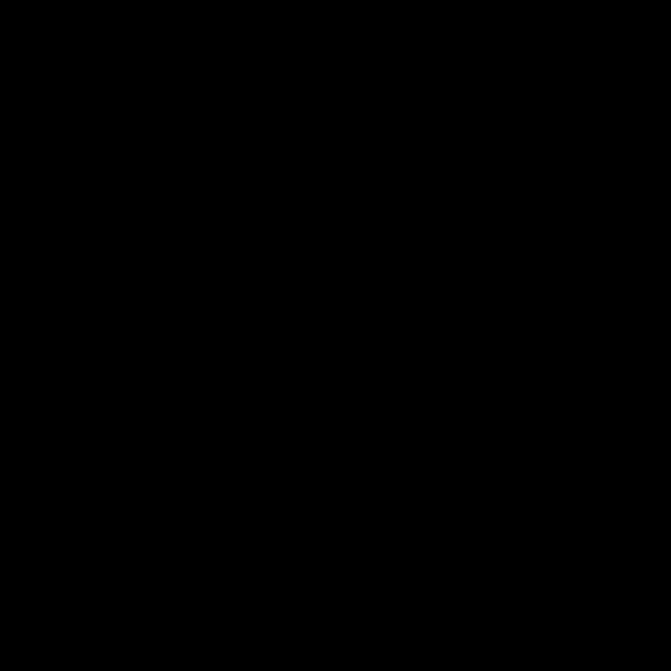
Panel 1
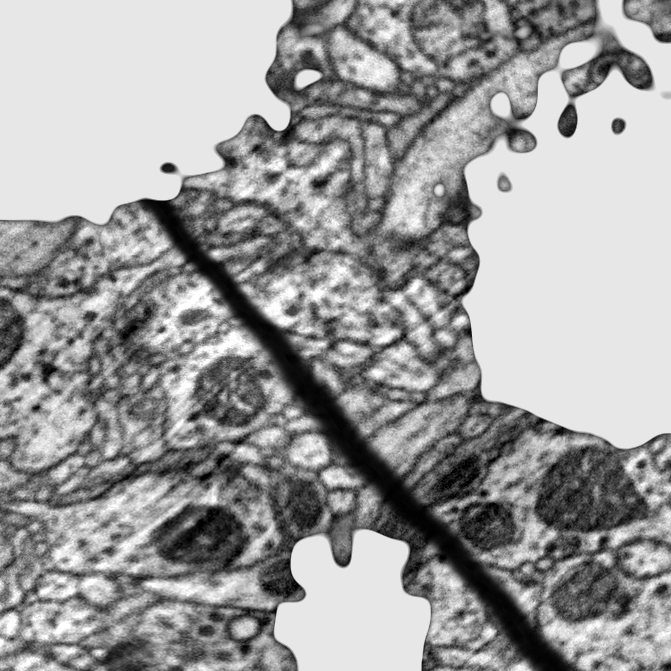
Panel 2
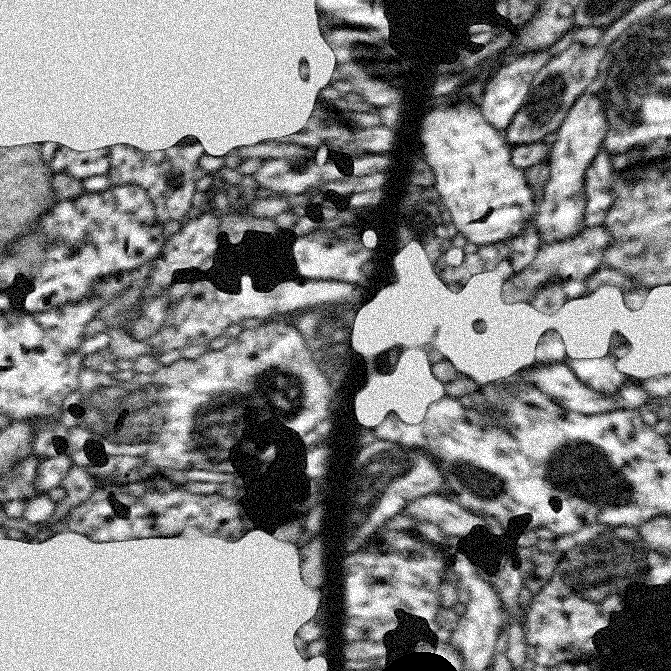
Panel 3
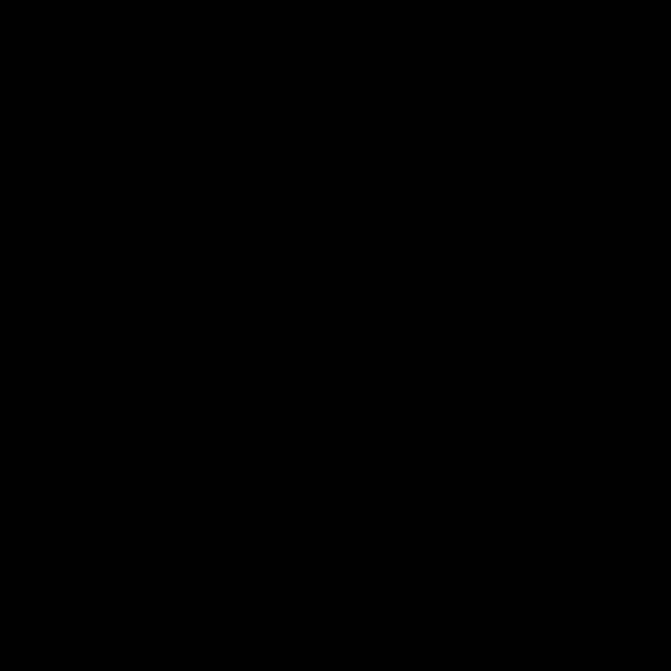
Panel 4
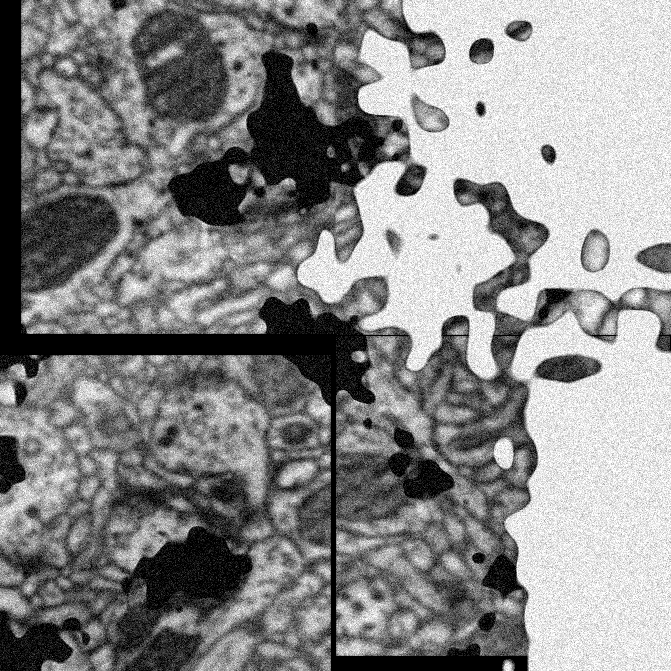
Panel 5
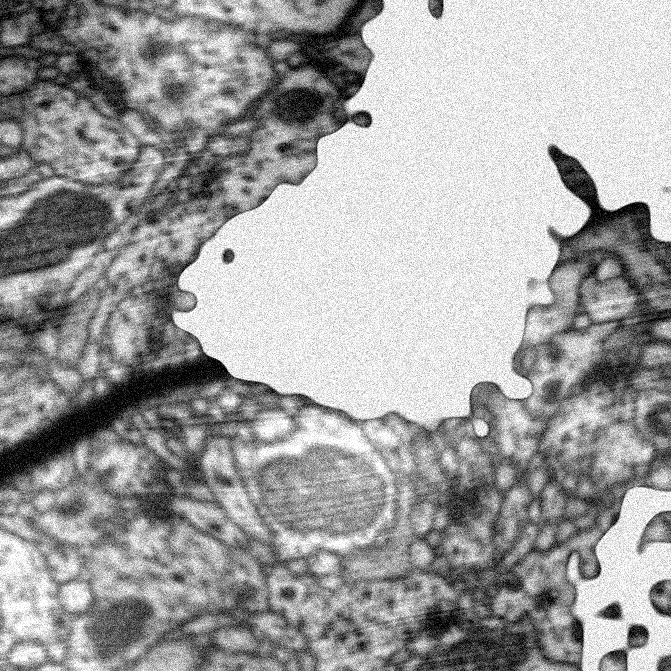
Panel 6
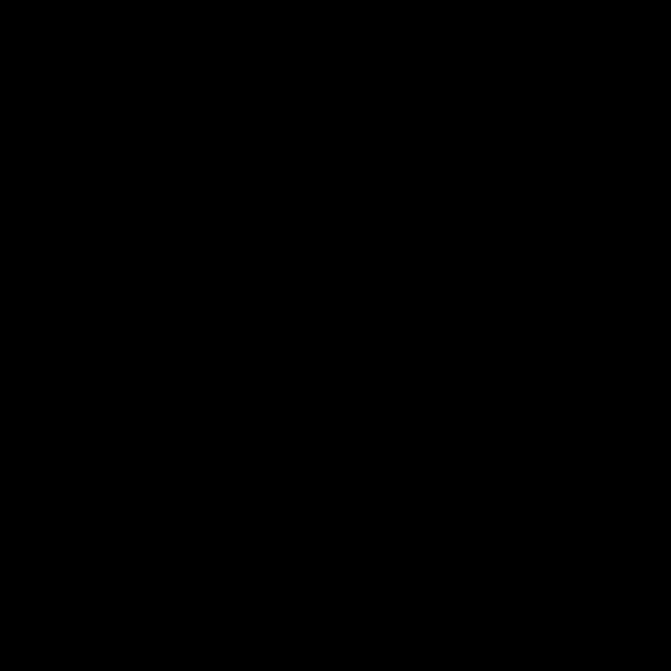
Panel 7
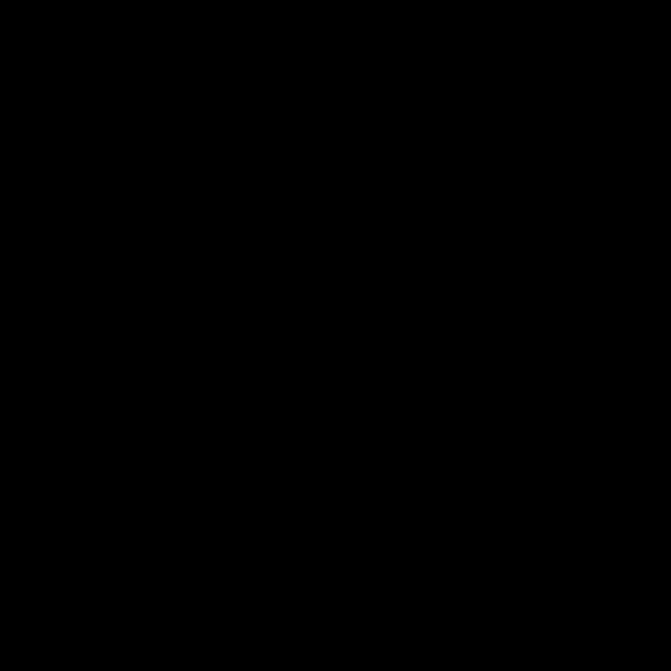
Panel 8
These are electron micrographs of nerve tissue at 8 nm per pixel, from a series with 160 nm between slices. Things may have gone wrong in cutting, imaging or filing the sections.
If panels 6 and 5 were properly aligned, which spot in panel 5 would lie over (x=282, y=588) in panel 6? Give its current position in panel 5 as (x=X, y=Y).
(x=292, y=593)

